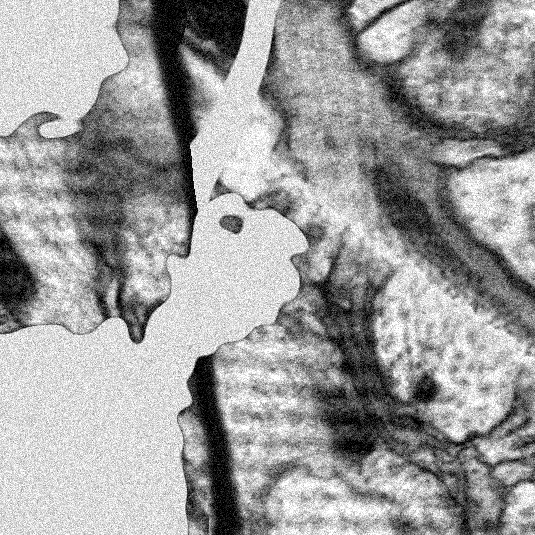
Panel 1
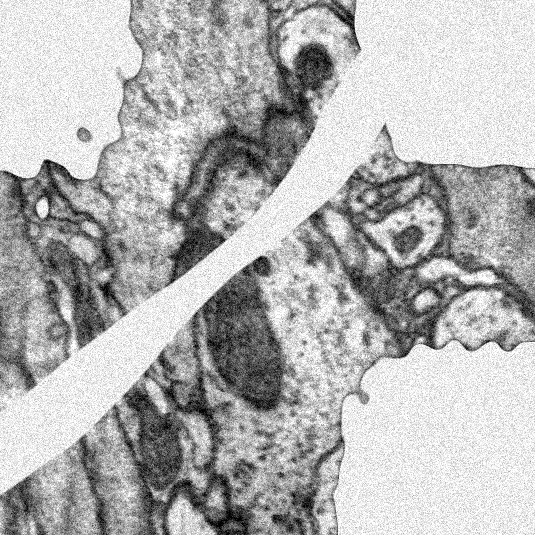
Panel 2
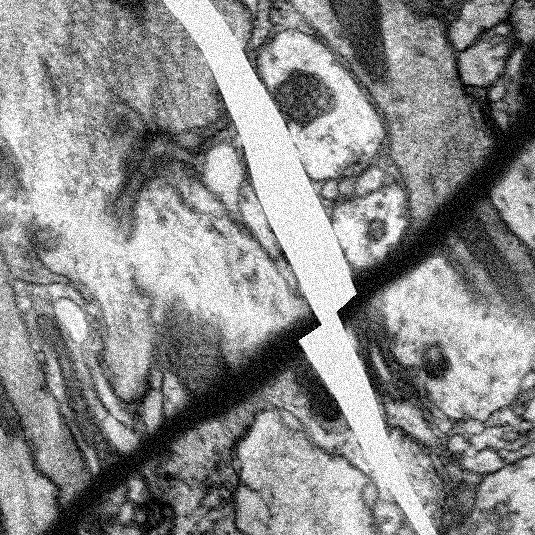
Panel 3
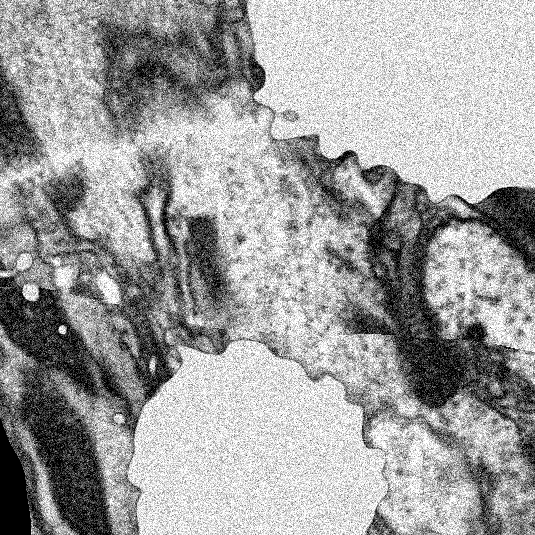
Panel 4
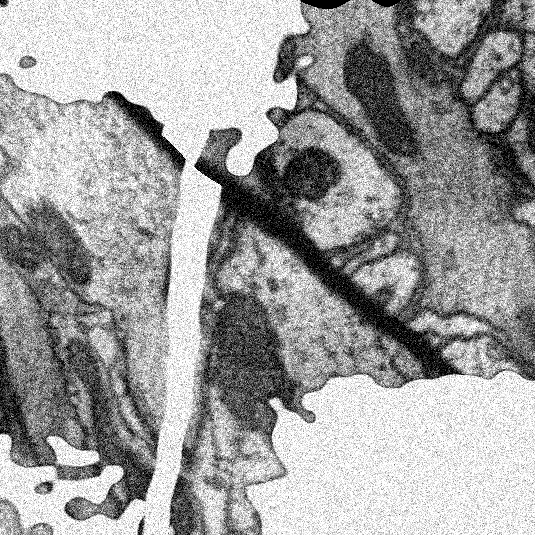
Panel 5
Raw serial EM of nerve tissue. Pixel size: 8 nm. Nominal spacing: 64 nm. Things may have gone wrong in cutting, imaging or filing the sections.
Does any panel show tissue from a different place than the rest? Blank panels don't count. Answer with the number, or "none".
none

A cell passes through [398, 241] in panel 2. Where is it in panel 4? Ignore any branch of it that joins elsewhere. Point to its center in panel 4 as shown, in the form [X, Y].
[368, 176]

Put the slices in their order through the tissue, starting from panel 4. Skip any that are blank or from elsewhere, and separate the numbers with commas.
4, 1, 3, 5, 2

